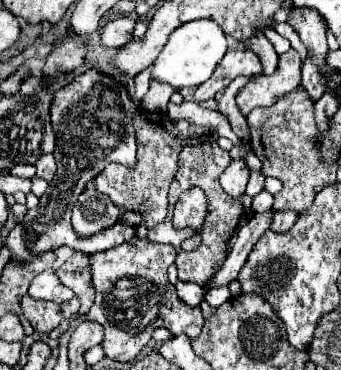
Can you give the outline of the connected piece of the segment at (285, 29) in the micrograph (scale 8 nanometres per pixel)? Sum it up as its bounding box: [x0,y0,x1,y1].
[275,22,305,60]

